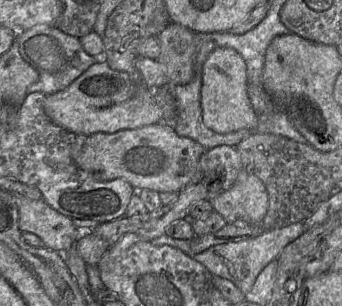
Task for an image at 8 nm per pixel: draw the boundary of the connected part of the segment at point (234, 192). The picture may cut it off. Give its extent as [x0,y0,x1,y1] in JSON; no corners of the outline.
[209,167,269,224]

